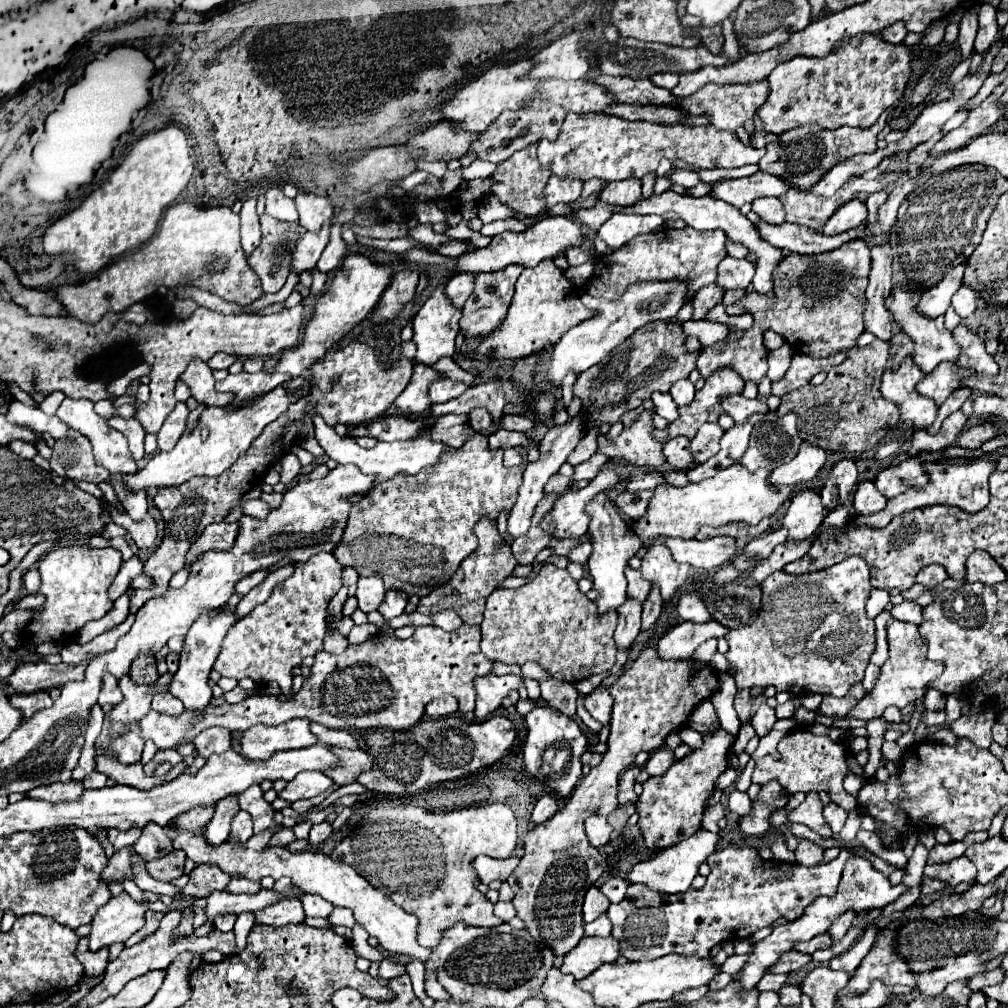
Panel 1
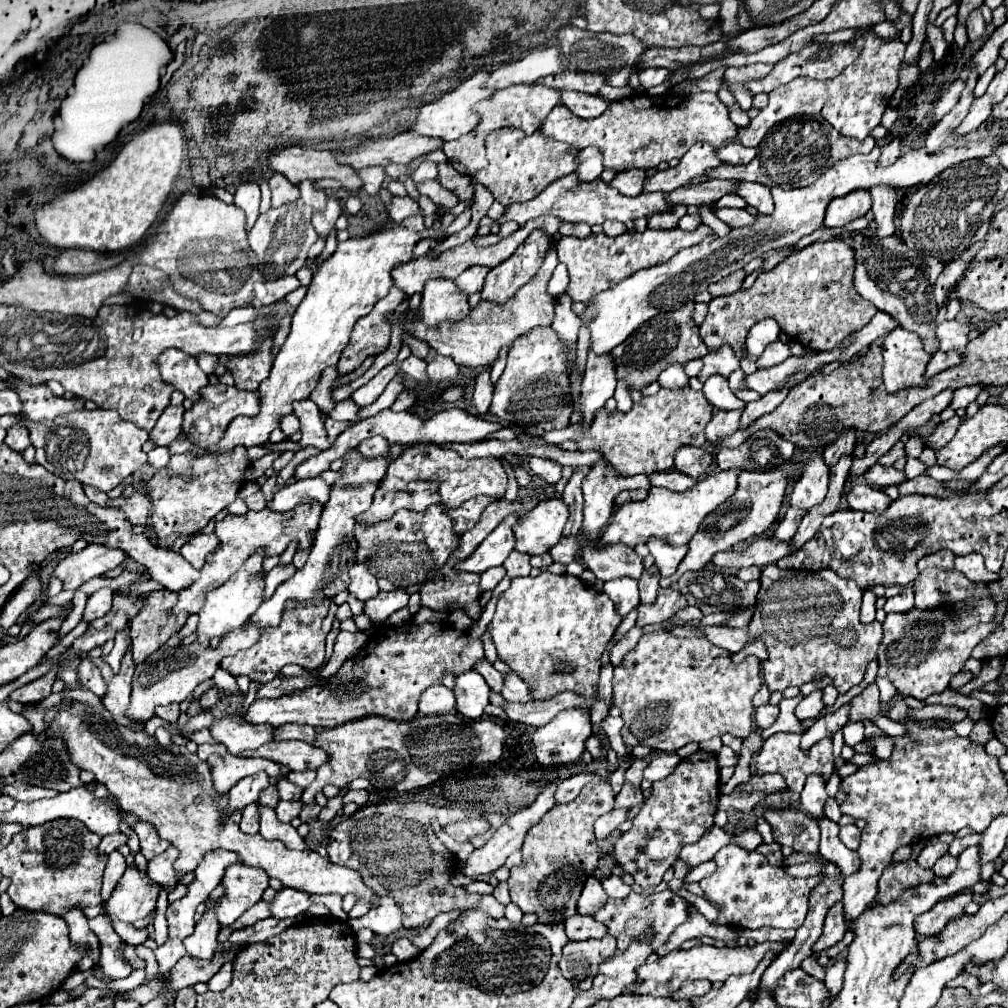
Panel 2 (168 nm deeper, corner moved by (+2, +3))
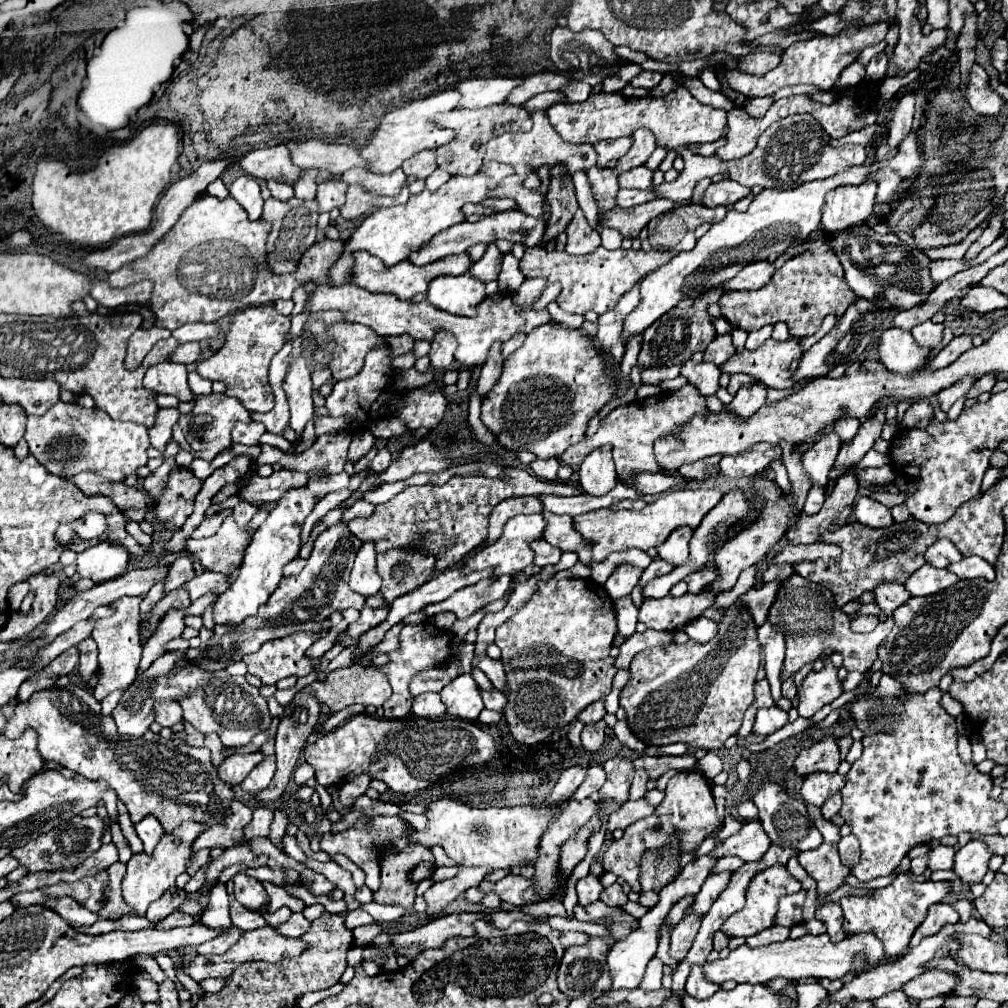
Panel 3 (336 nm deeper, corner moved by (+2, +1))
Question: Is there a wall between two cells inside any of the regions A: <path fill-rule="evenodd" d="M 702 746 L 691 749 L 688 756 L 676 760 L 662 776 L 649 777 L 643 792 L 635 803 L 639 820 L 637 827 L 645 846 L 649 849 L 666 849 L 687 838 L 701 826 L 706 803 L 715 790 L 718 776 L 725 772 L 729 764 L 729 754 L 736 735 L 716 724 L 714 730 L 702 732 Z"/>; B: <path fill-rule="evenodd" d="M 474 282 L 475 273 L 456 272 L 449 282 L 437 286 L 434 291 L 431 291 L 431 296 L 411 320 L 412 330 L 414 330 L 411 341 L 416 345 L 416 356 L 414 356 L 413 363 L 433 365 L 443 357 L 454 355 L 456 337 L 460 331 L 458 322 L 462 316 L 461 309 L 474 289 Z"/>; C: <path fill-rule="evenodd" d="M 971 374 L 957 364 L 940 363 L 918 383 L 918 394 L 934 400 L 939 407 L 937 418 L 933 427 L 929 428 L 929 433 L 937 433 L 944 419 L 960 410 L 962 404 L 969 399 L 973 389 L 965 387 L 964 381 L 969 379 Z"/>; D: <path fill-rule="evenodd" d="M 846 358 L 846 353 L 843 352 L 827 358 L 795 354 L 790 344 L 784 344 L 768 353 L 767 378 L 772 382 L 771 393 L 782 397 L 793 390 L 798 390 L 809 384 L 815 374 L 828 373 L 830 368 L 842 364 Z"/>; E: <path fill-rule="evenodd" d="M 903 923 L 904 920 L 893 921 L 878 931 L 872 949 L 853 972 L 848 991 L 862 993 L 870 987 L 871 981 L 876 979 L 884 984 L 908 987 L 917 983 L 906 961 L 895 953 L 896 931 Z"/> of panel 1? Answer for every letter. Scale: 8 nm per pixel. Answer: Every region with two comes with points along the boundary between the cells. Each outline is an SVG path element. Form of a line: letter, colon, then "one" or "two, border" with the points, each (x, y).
A: one
B: two, border (445, 285), (444, 293), (446, 297), (460, 309)
C: two, border (963, 386), (955, 390), (938, 406)
D: two, border (793, 353), (784, 375), (772, 383)
E: one

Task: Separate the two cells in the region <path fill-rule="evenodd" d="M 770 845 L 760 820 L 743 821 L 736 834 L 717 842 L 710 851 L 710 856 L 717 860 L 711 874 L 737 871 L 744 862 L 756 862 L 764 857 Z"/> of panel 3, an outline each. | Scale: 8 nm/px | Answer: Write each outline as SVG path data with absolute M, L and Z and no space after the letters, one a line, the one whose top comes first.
M747 820L742 822L736 834L717 842L715 848L710 851L710 856L715 856L716 860L735 856L745 863L756 862L764 857L770 845L770 838L767 838L760 820Z
M726 856L719 858L711 870L711 874L737 871L742 865L744 865L744 861L741 861L740 857Z

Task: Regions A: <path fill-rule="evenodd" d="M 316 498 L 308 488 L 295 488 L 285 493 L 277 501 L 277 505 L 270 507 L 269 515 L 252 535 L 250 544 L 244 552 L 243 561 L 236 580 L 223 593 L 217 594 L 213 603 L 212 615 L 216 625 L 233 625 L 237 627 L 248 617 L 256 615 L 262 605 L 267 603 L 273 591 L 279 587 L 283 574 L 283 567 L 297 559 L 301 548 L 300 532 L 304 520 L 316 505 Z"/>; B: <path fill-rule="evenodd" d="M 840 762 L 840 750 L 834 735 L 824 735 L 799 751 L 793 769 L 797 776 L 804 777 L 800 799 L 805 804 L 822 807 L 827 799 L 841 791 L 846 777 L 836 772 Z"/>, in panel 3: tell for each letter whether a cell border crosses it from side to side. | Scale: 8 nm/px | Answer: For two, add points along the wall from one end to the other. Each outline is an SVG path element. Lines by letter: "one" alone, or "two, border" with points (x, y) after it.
A: one
B: two, border (835, 772), (819, 770), (813, 771), (804, 777)

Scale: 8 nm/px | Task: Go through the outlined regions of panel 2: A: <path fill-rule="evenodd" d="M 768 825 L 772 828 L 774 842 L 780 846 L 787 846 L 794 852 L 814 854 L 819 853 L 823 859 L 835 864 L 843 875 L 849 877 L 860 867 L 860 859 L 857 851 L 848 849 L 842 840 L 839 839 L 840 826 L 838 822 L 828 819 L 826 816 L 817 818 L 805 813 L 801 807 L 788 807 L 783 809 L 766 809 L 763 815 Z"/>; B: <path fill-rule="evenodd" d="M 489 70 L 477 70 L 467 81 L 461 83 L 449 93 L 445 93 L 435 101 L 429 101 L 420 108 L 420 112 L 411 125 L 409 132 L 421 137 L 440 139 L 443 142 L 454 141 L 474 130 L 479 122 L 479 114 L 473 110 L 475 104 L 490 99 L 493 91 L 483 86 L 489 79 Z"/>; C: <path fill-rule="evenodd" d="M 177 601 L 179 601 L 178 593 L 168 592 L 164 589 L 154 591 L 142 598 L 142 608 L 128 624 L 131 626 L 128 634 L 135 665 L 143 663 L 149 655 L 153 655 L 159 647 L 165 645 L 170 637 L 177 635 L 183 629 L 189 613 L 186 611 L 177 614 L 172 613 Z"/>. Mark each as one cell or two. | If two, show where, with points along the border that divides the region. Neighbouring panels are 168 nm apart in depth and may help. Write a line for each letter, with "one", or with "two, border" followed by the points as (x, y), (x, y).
A: two, border (818, 819), (817, 822), (820, 829), (819, 852)
B: one
C: one

